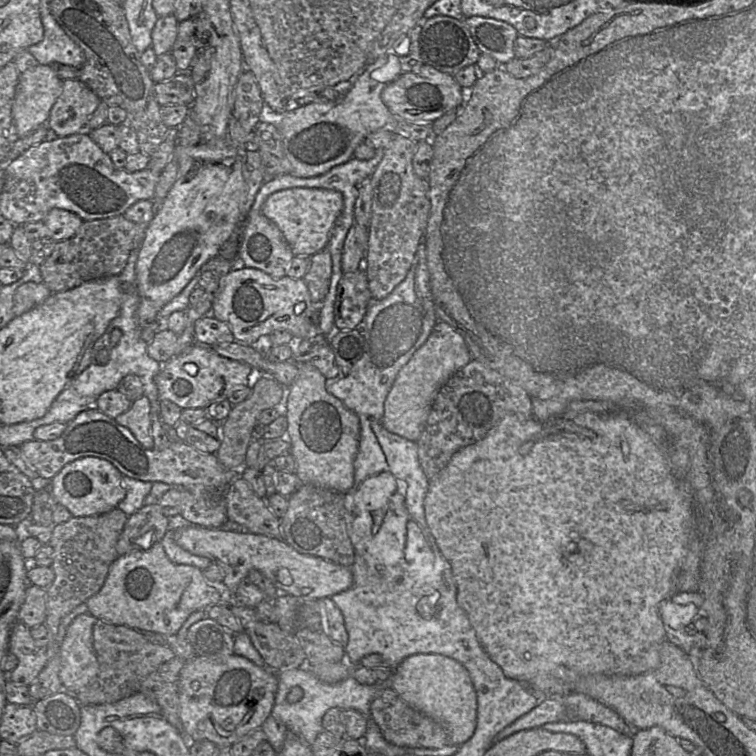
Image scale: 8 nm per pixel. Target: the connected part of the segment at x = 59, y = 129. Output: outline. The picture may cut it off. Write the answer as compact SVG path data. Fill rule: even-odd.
M78 78L64 80L62 91L50 110L46 127L58 137L86 131L88 120L100 102L101 99Z

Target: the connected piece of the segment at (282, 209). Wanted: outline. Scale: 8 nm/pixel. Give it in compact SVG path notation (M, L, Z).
M293 187L270 194L261 207L261 213L281 230L294 255L313 255L329 242L331 231L343 209L343 195L324 188Z

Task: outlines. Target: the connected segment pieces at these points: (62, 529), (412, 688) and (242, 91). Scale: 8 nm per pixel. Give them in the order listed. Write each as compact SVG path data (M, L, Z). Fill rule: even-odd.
M116 507L98 515L72 516L68 521L53 526L52 538L48 544L54 549L54 560L50 567L55 573L55 579L46 589L48 601L45 626L49 631L48 662L28 687L34 702L46 699L63 690L59 677L61 669L61 644L58 642L59 625L67 614L80 604L86 603L103 587L111 565L119 557L116 548L117 541L128 517L124 511Z
M433 653L408 656L393 670L390 687L412 708L440 724L451 745L460 746L473 736L477 726L477 694L468 670L457 660Z
M244 70L235 87L233 116L247 131L252 131L260 122L263 105L264 100L256 77L251 71Z

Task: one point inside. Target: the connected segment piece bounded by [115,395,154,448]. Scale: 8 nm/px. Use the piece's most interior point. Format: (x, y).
(137, 418)

